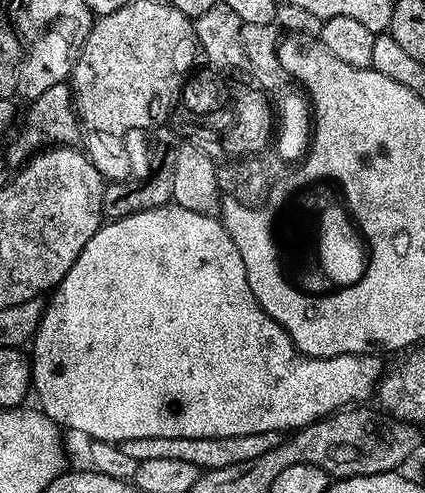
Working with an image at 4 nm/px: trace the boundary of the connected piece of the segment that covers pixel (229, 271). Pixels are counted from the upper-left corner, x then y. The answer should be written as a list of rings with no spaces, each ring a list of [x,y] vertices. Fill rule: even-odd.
[[[175,203],[161,205],[159,209],[153,209],[152,211],[140,211],[140,215],[128,215],[119,221],[110,221],[108,227],[98,229],[96,235],[92,235],[92,239],[88,239],[88,243],[84,247],[84,251],[80,251],[76,263],[72,263],[72,267],[66,272],[64,279],[49,294],[46,301],[46,312],[43,313],[42,322],[39,323],[38,331],[34,335],[32,348],[34,348],[34,353],[32,352],[32,389],[36,397],[38,393],[39,403],[37,402],[37,404],[40,406],[41,412],[45,413],[55,425],[63,430],[75,429],[78,433],[87,433],[87,438],[95,441],[113,441],[115,443],[121,443],[128,439],[152,437],[159,437],[160,439],[224,439],[228,435],[256,435],[256,431],[272,431],[273,433],[285,434],[287,431],[303,429],[304,426],[312,424],[313,421],[319,421],[322,417],[328,417],[340,409],[354,407],[365,402],[362,400],[369,393],[371,396],[377,390],[384,376],[384,368],[382,369],[381,363],[374,358],[377,357],[374,355],[307,357],[305,353],[300,352],[292,343],[290,336],[280,327],[280,323],[273,321],[260,307],[260,303],[256,303],[256,299],[248,287],[248,275],[244,271],[244,259],[240,257],[240,251],[236,247],[236,243],[228,235],[226,226],[222,224],[221,220],[218,217],[209,217],[208,215],[196,214],[195,211],[185,210],[184,207]]]

